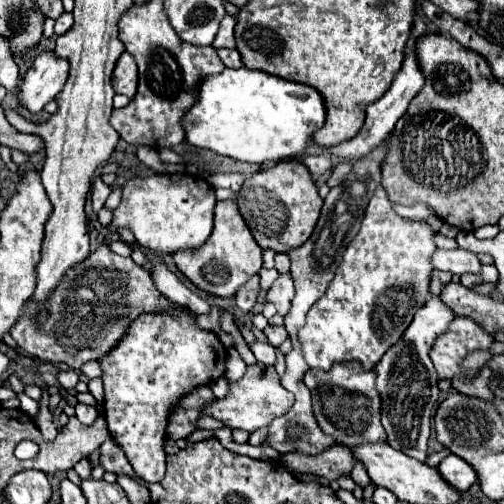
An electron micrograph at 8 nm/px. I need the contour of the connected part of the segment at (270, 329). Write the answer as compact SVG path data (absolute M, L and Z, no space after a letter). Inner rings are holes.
M268 325L268 327L264 329L264 333L266 333L266 337L268 337L268 343L270 343L270 345L274 345L274 347L282 345L282 343L288 339L288 335L286 335L284 327L274 327L274 325Z

